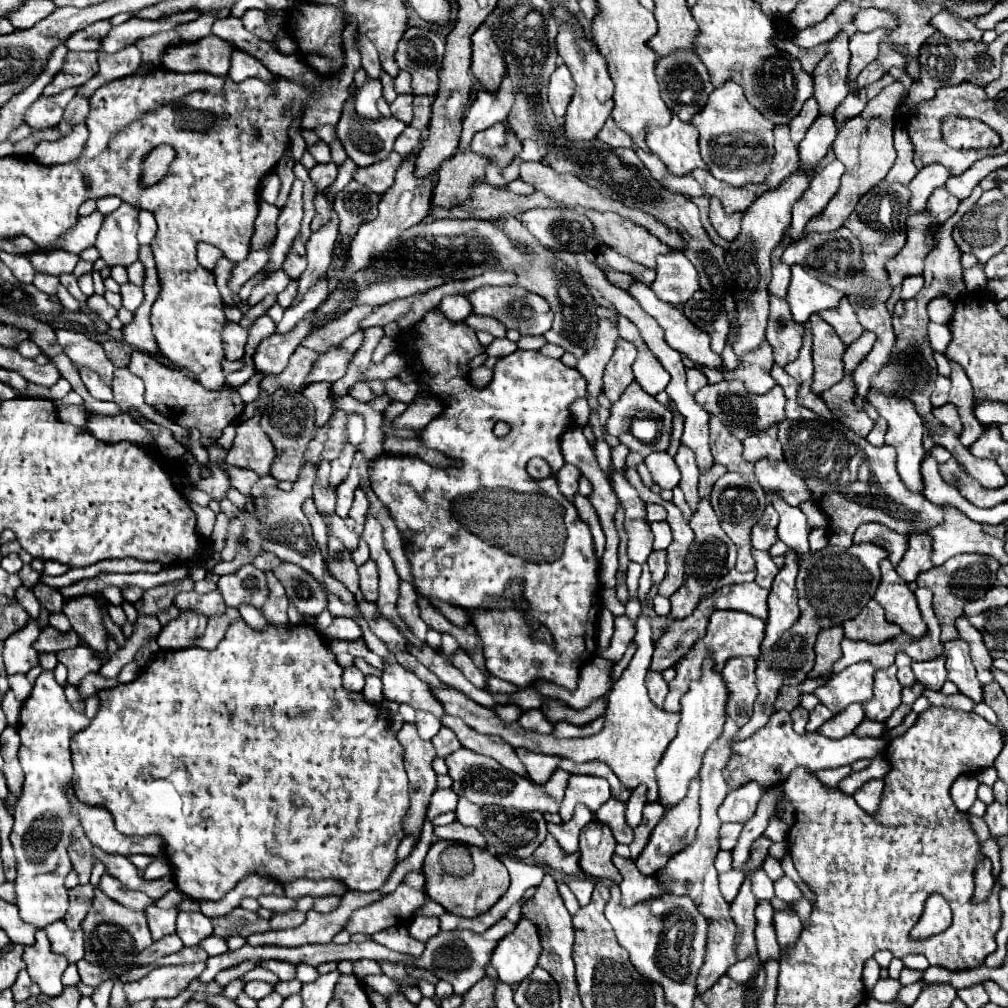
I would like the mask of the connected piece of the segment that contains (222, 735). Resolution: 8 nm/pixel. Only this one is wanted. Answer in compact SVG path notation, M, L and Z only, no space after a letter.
M235 620L215 650L193 646L179 652L163 652L147 664L133 682L99 692L101 708L97 716L85 730L71 738L75 768L73 790L83 804L107 808L113 814L119 832L127 836L161 836L167 858L175 868L177 888L195 900L221 900L243 876L249 874L261 874L281 884L297 878L333 878L341 880L349 890L379 890L397 864L397 846L403 840L401 820L409 808L409 780L403 768L403 746L389 730L387 718L379 708L365 702L363 694L345 690L341 674L343 668L335 662L335 654L327 648L325 640L313 626L287 624L281 628L267 624L265 628L255 630L243 620Z

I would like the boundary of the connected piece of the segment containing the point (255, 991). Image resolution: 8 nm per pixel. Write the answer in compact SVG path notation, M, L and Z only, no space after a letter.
M255 980L255 982L247 982L247 984L245 984L245 994L249 994L249 996L255 998L255 1000L261 1000L261 998L265 998L265 996L271 994L271 992L273 992L273 986L267 984L267 982Z

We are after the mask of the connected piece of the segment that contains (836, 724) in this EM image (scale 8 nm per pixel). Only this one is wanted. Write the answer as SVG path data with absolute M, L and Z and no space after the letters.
M851 704L843 712L829 718L817 732L831 738L831 740L837 740L837 738L851 734L863 722L863 718L865 718L865 714L863 714L861 704Z

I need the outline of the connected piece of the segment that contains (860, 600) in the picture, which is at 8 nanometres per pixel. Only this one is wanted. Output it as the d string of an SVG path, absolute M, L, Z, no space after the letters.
M853 544L847 550L835 550L835 546L827 546L815 554L805 554L805 558L801 558L799 576L797 576L801 616L791 626L789 632L781 634L773 650L757 660L755 676L757 676L759 696L755 700L755 712L751 720L735 734L735 742L749 738L759 728L763 728L763 724L767 724L781 686L799 686L807 678L811 666L815 664L813 646L817 634L823 628L843 624L845 620L857 616L861 608L873 598L881 580L879 562L883 558L887 558L887 550L875 544Z

